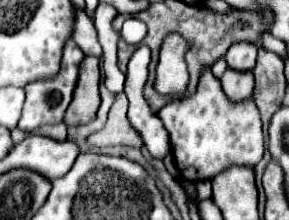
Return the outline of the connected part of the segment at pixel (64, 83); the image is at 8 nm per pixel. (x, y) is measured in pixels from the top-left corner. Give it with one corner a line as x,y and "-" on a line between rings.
67,41
65,49
63,49
63,61
61,61
61,71
53,77
53,79
43,79
43,81
33,81
25,87
27,97
25,97
25,105
23,105
23,115
19,119
17,129
21,131
35,131
43,125
57,125
63,121
65,109
71,103
73,91
77,87
77,79
79,79
79,71
81,71
81,61
83,61
83,51
77,47
75,41

